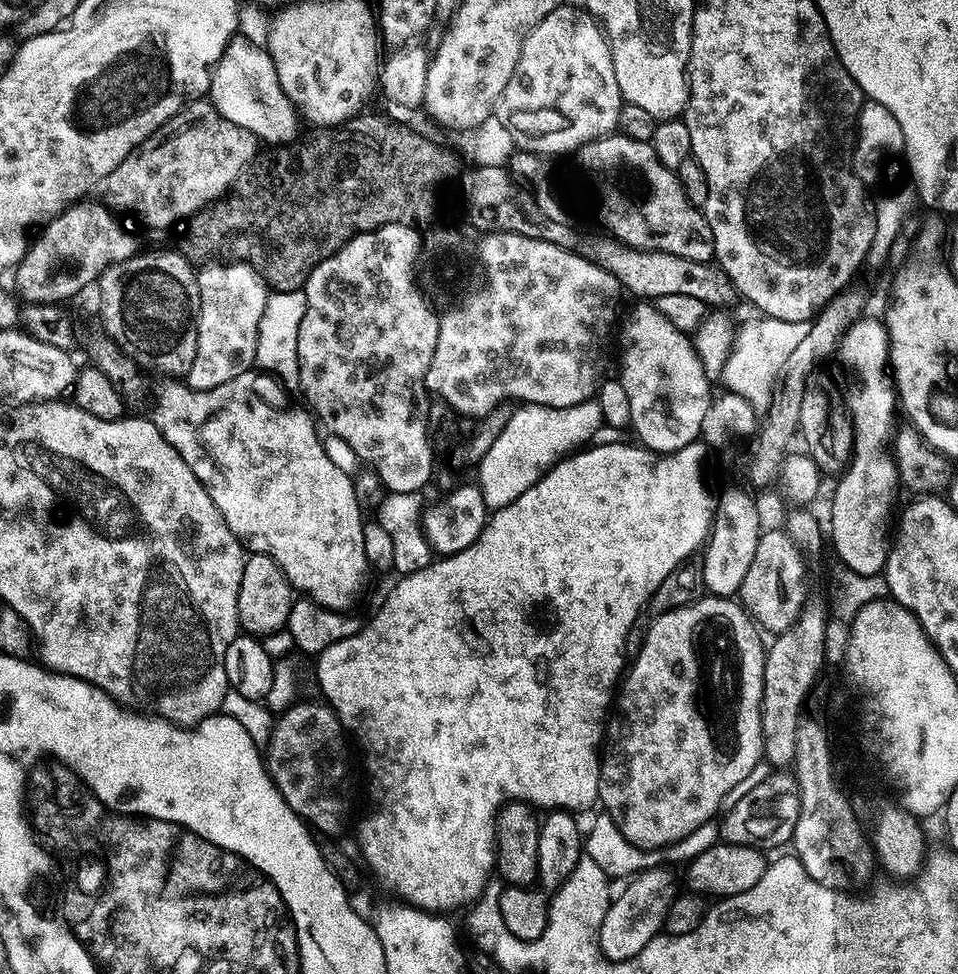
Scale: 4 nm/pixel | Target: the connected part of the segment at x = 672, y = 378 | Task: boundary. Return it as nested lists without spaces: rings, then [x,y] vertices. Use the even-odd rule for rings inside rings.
[[[642,300],[642,303],[630,309],[621,326],[618,326],[618,336],[622,338],[622,356],[620,362],[623,365],[618,381],[626,394],[626,402],[629,408],[629,427],[638,436],[637,441],[654,454],[671,454],[678,448],[684,448],[693,443],[700,435],[701,418],[711,402],[698,400],[694,396],[692,400],[676,402],[672,408],[664,413],[664,406],[648,407],[650,394],[644,394],[644,384],[654,382],[705,382],[709,376],[704,369],[704,364],[696,352],[693,341],[687,333],[676,328],[668,318],[659,312],[658,308],[650,302]]]

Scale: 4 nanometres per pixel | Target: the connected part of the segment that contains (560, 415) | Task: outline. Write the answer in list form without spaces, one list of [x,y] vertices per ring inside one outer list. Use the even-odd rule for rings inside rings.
[[[596,398],[569,408],[547,408],[541,404],[519,405],[494,446],[476,466],[476,482],[485,505],[494,508],[501,502],[520,497],[523,494],[522,486],[530,490],[530,486],[537,484],[556,461],[587,445],[591,441],[588,439],[592,436],[592,424],[600,423],[600,408]]]

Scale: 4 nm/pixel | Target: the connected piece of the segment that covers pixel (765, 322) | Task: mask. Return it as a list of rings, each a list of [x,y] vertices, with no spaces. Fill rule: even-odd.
[[[765,316],[738,324],[733,335],[732,349],[728,353],[720,375],[724,388],[750,403],[755,410],[769,409],[773,403],[784,364],[793,349],[809,333],[812,320],[782,322]]]

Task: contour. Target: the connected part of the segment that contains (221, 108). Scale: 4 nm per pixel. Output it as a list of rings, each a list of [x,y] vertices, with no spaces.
[[[243,34],[233,36],[222,58],[216,61],[216,67],[212,70],[210,103],[216,108],[221,120],[231,127],[233,124],[236,128],[245,128],[246,131],[253,132],[258,139],[265,140],[268,144],[288,146],[297,139],[296,106],[288,101],[288,95],[278,82],[272,55],[267,47],[260,45],[259,48]]]

